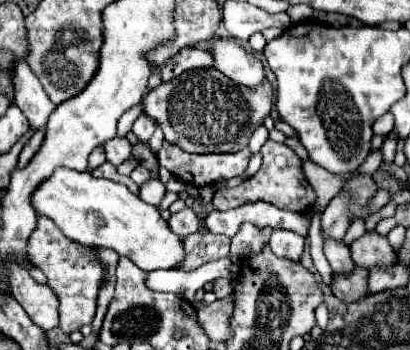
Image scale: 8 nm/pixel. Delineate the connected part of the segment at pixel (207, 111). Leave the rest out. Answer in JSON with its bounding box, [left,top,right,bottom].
[144,67,274,155]

